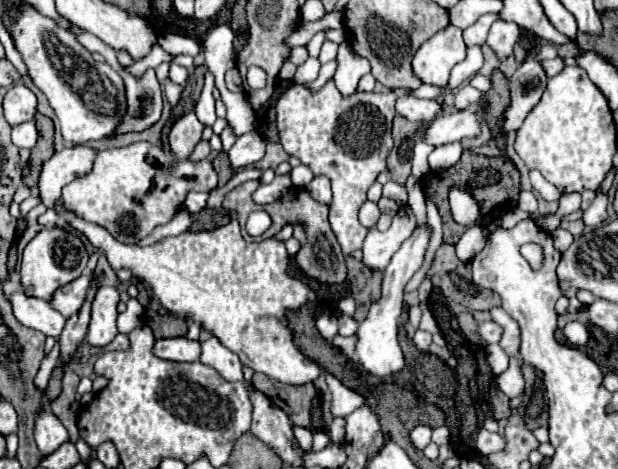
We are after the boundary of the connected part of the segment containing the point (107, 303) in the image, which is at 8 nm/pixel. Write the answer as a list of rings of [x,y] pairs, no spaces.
[[[98,287],[92,301],[92,319],[88,327],[86,341],[92,347],[104,347],[116,337],[116,305],[120,301],[116,287]]]

